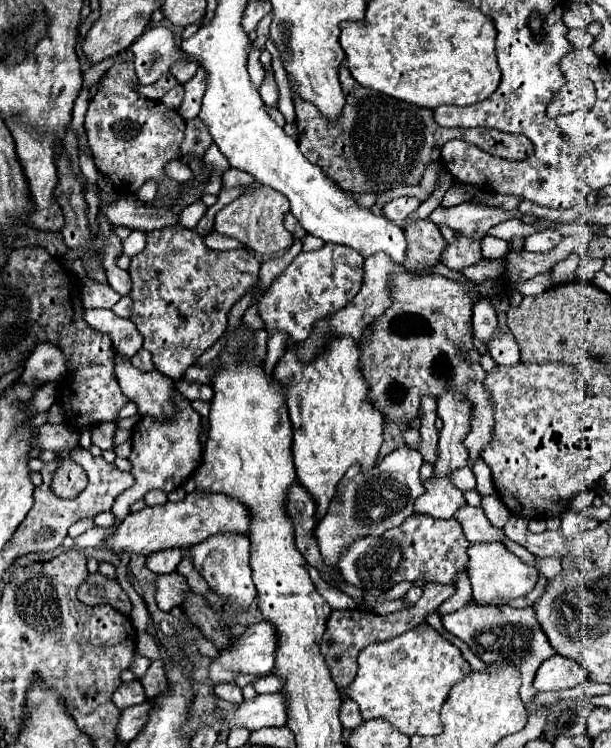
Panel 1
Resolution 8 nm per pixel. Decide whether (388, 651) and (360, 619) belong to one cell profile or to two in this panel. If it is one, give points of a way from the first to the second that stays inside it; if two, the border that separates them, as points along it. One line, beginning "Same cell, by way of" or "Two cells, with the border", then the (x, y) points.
Two cells, with the border (347, 687), (356, 677), (358, 669), (357, 659), (359, 653), (364, 648), (375, 643), (397, 638), (404, 634), (404, 632), (417, 628), (425, 621)

